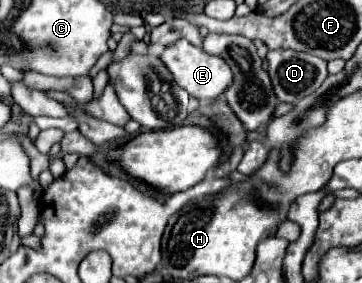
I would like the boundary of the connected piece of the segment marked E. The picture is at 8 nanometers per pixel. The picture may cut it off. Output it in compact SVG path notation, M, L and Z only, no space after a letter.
M177 40L177 44L167 46L161 60L171 70L177 84L183 90L187 90L189 96L193 96L193 98L197 98L201 102L217 100L225 92L225 88L229 88L229 84L233 84L233 72L229 68L229 64L225 60L221 60L221 56L207 54L205 50L189 44L187 40Z

